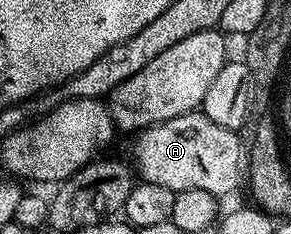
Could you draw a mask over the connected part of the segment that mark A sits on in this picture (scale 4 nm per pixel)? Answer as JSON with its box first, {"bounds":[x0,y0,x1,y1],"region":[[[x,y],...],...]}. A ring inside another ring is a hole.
{"bounds":[134,112,244,196],"region":[[[201,112],[181,114],[167,122],[147,126],[134,142],[136,174],[143,182],[161,184],[176,192],[204,188],[219,196],[230,194],[244,178],[244,151],[235,131],[224,128]]]}

